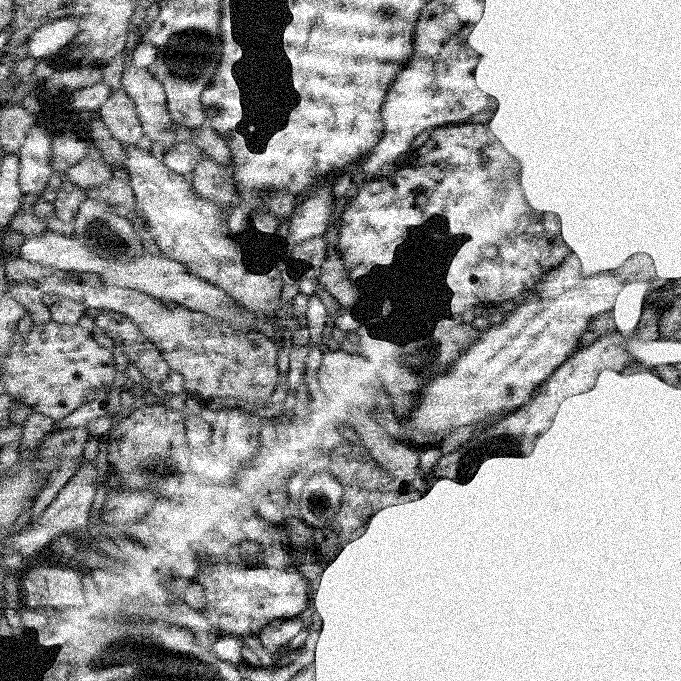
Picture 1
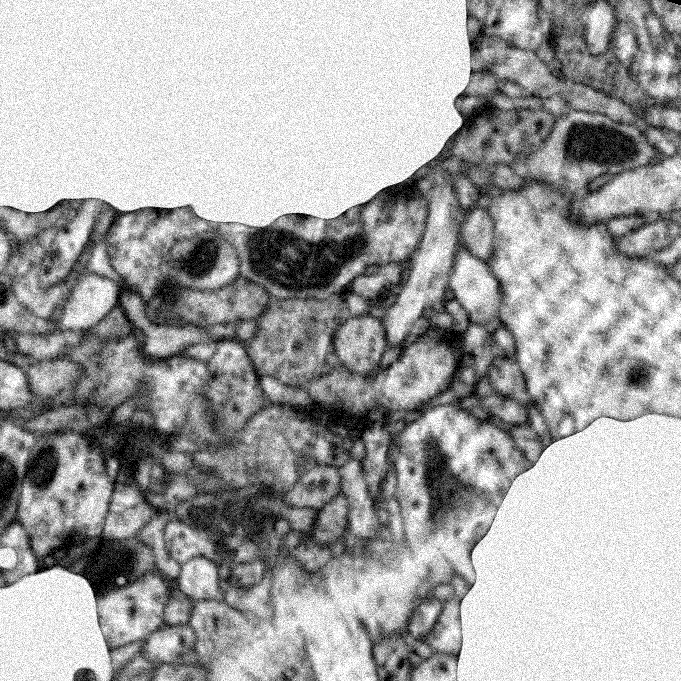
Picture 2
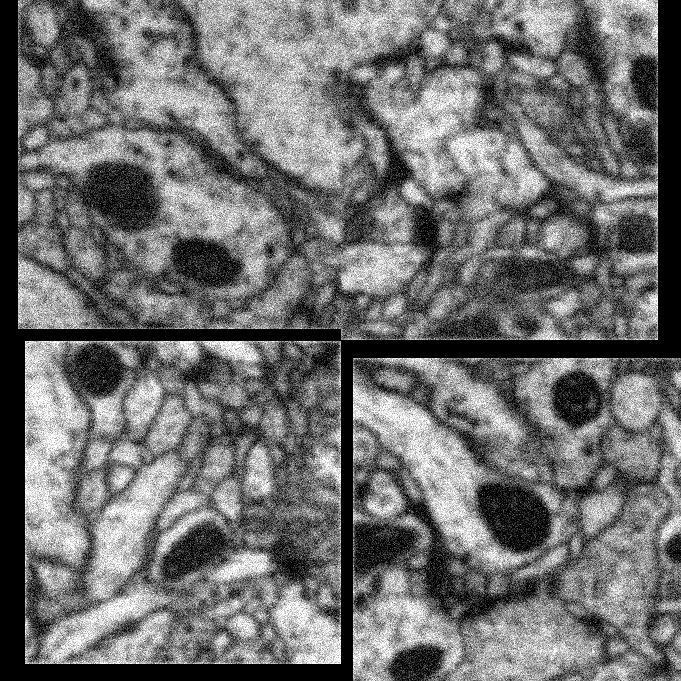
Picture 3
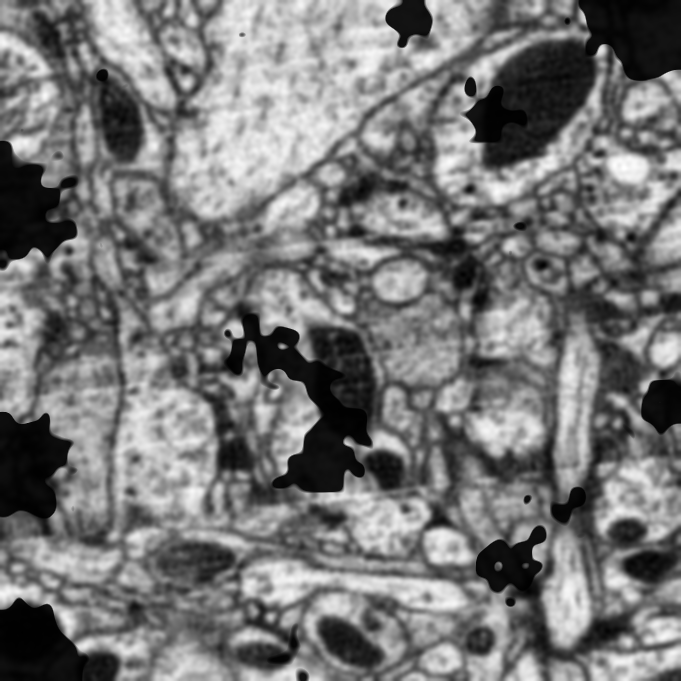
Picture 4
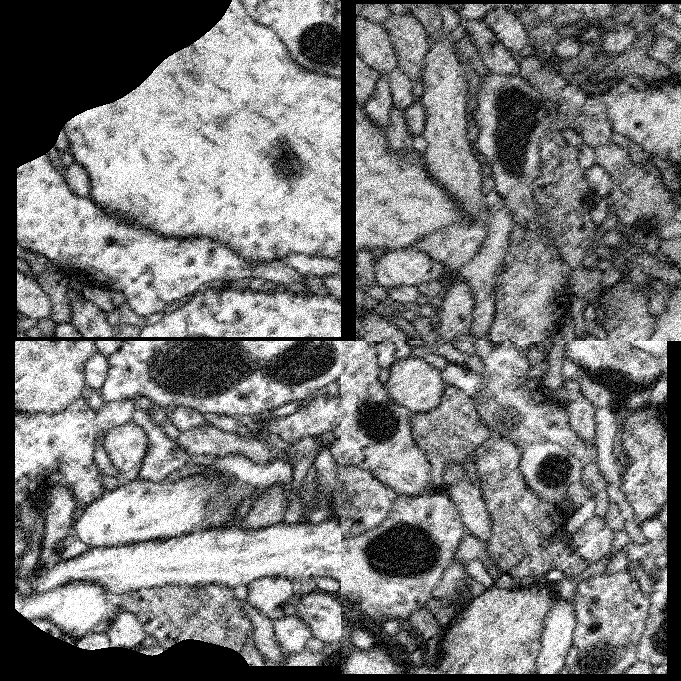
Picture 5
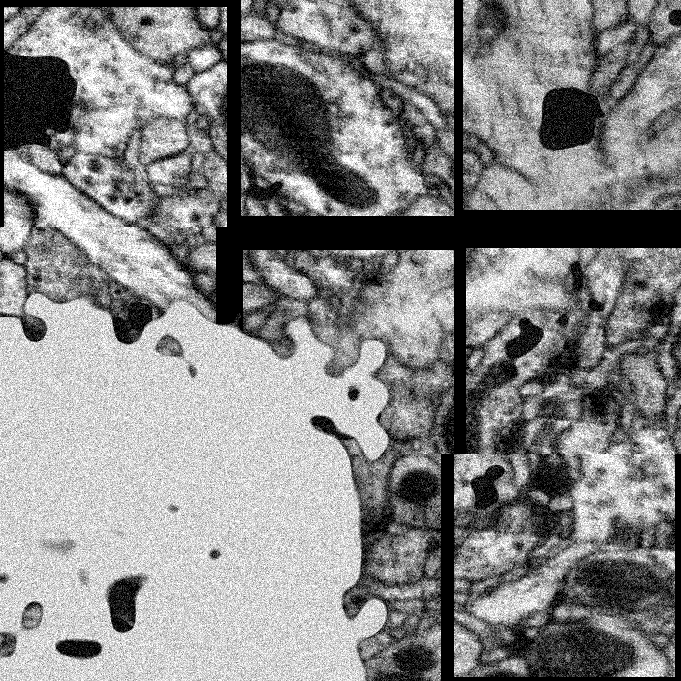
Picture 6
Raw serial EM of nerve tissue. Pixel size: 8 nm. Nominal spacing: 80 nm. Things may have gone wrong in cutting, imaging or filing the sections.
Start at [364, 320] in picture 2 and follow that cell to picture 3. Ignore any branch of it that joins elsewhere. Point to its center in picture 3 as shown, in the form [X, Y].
[634, 397]

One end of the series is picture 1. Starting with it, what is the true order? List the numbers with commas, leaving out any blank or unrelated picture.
1, 3, 5, 6, 2, 4

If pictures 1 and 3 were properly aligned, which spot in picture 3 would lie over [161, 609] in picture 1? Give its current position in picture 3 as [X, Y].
[474, 278]

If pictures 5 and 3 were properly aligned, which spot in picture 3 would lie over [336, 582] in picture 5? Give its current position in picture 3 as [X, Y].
[415, 477]

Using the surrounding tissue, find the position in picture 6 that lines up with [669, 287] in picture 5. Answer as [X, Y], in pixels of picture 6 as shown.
[651, 433]

